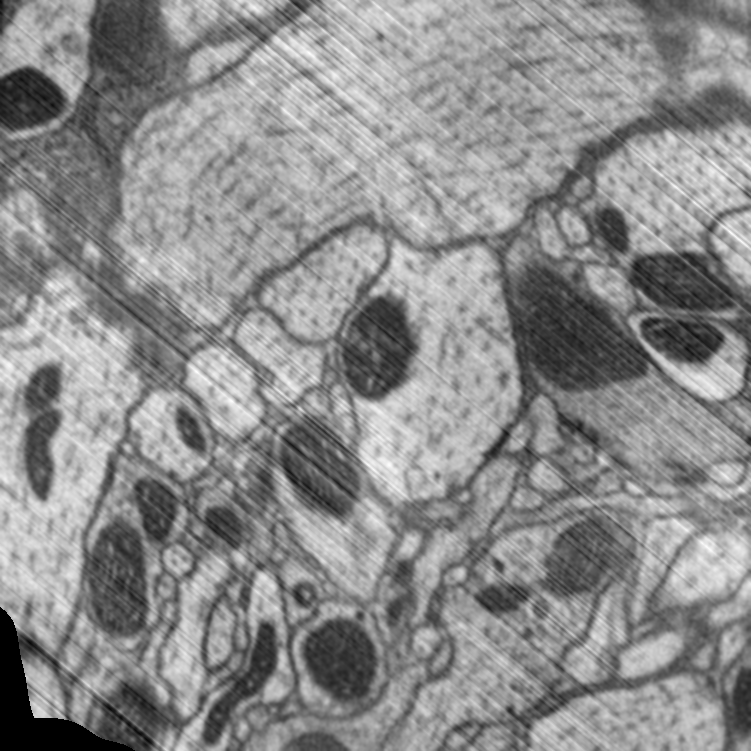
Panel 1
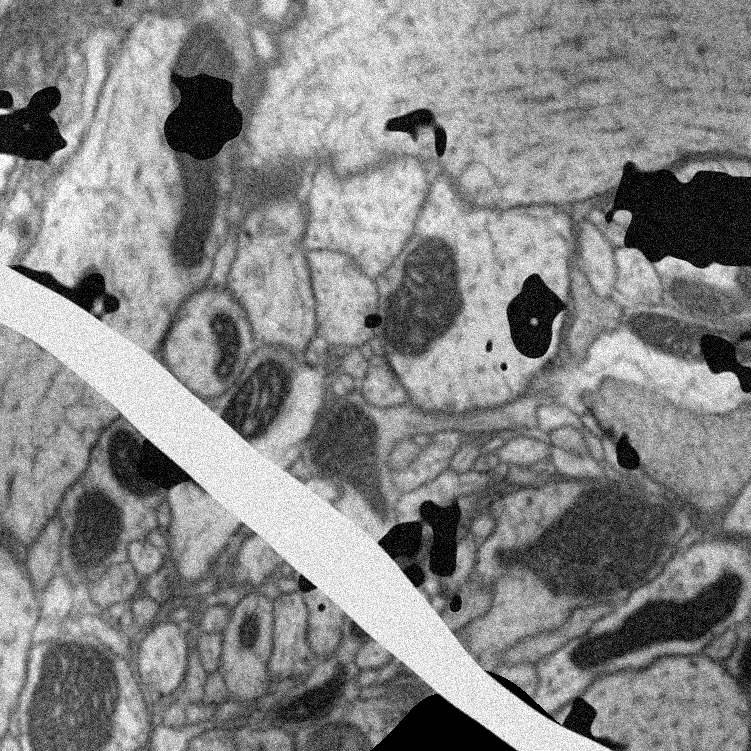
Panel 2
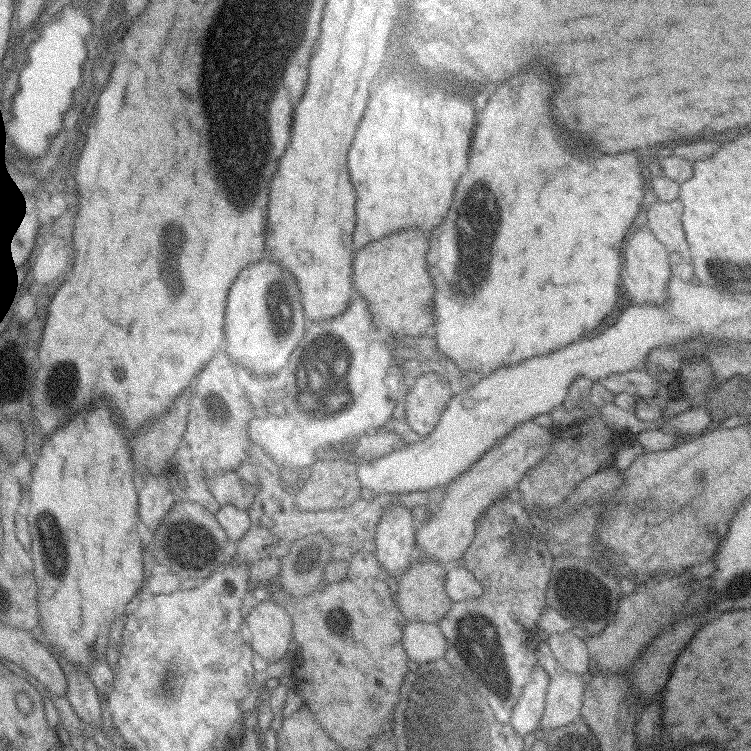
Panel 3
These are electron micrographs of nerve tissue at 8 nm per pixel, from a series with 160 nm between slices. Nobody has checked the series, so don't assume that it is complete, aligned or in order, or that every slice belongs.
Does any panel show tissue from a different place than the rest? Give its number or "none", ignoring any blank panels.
none

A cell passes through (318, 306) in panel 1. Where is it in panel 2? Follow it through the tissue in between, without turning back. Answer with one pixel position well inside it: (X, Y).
(366, 219)

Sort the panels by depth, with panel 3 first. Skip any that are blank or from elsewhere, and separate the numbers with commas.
3, 2, 1

